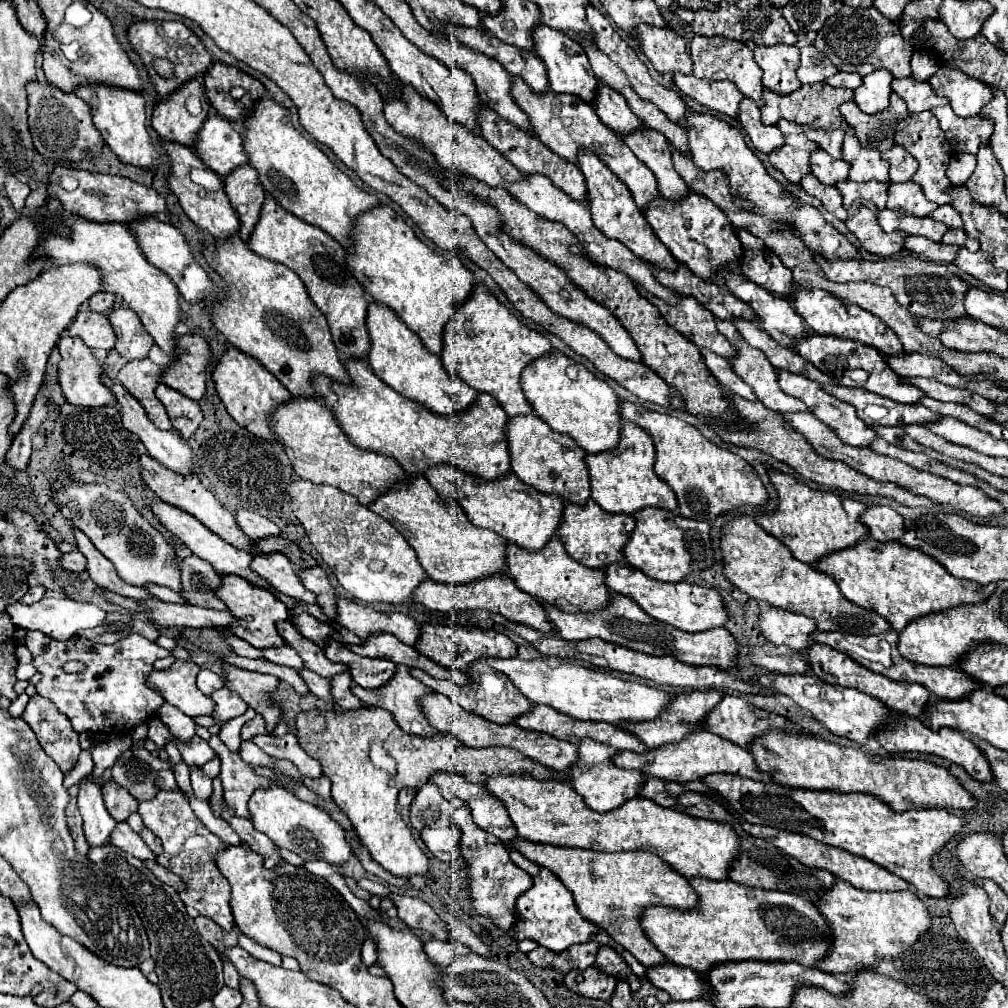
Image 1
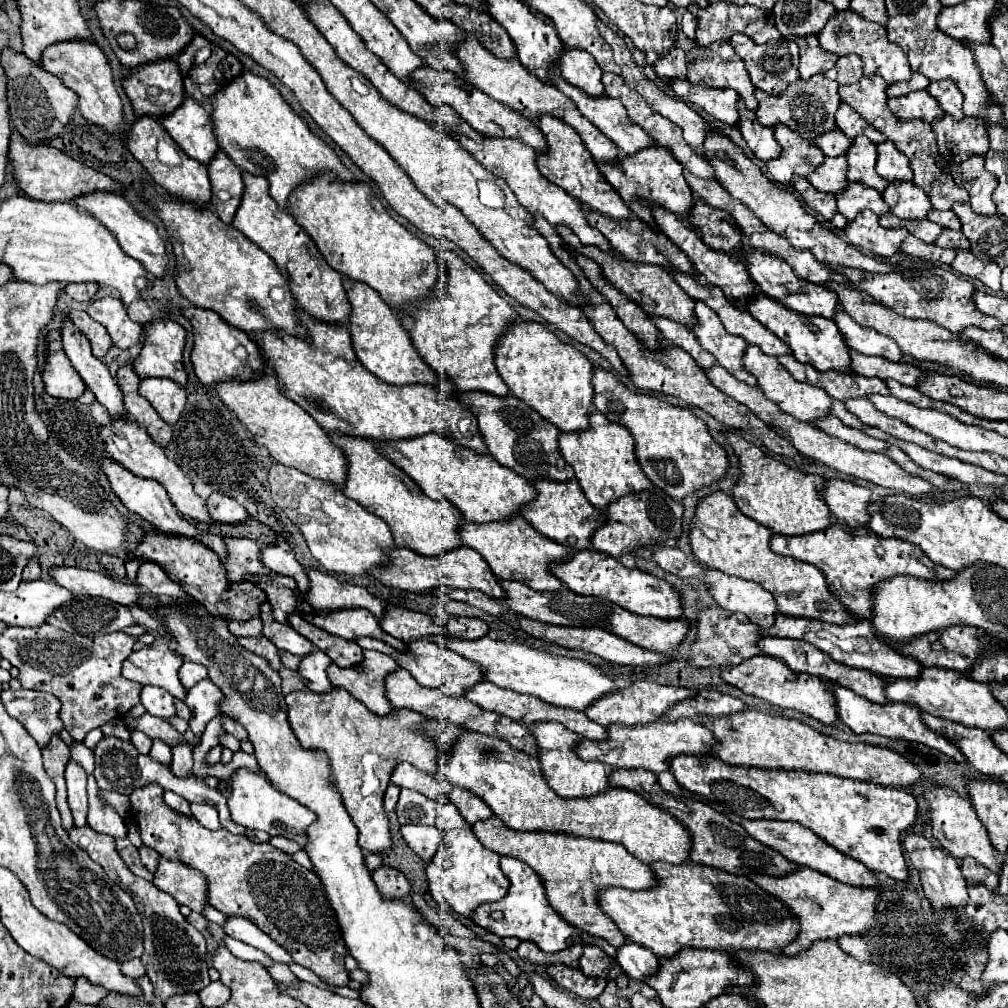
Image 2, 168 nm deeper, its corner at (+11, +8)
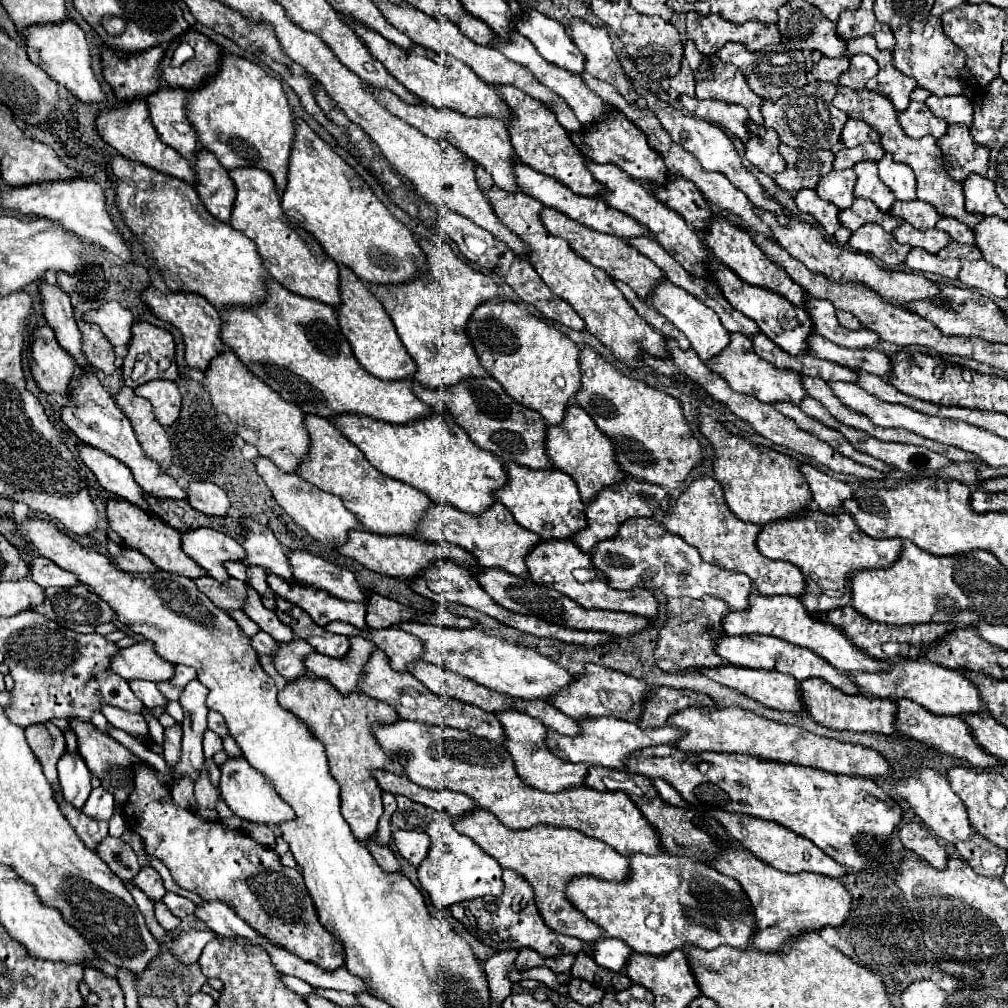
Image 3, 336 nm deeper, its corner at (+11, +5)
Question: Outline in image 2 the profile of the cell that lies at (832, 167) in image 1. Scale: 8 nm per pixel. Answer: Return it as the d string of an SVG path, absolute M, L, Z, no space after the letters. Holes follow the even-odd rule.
M844 156L842 158L826 158L822 162L822 166L818 166L818 170L814 174L810 174L808 182L814 184L814 188L820 192L840 194L848 186L846 172L848 172L848 162Z

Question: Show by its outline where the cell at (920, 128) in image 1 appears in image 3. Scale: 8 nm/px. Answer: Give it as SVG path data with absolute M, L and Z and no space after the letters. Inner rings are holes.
M838 87L838 93L834 97L834 105L842 111L848 113L848 117L852 119L862 119L866 121L870 127L874 127L876 131L880 131L880 145L890 151L894 155L894 161L906 163L914 169L916 173L916 181L918 181L918 199L926 201L930 205L936 207L936 211L944 217L954 217L962 223L966 223L970 229L982 219L976 217L974 213L966 213L964 209L964 191L962 191L962 183L954 181L942 163L942 153L936 147L936 139L934 137L922 137L922 139L912 139L906 133L902 133L902 127L898 123L896 117L896 109L894 105L890 105L890 99L882 97L880 93L868 91L868 89L848 89L848 87Z

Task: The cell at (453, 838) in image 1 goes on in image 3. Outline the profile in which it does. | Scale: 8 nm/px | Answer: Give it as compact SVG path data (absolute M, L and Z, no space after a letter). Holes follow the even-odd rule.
M396 831L394 835L394 843L396 843L396 849L398 853L410 861L412 865L420 865L428 851L430 851L430 837L428 833L420 833L420 831Z

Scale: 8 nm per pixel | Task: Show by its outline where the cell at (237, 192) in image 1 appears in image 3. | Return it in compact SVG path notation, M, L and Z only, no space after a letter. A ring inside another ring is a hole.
M208 149L198 151L194 169L198 175L196 191L200 195L200 201L216 219L228 223L236 199L236 187L228 171L218 163L214 153L210 153Z

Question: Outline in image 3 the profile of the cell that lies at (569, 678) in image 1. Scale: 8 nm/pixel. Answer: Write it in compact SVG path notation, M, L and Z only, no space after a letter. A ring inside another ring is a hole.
M402 623L404 631L416 635L424 643L424 661L440 665L448 671L454 671L462 677L468 677L488 689L506 693L520 699L544 699L548 701L576 677L560 667L556 661L536 653L530 647L518 647L504 639L486 635L478 629L448 629L440 625L420 625L420 623Z

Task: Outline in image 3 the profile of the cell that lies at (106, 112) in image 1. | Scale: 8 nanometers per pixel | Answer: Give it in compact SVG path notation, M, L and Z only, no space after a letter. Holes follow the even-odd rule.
M66 19L56 25L30 27L24 33L24 41L26 41L26 51L30 61L42 67L54 81L62 83L74 97L78 97L82 103L88 103L88 105L104 103L106 95L92 71L92 53L90 53L86 35L72 19Z

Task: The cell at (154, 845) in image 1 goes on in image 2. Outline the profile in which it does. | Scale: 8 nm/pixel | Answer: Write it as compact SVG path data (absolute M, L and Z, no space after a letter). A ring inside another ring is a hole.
M142 846L142 848L140 848L140 858L142 858L144 866L154 874L154 872L156 872L156 866L158 866L160 854L158 854L156 850L150 850L148 846Z

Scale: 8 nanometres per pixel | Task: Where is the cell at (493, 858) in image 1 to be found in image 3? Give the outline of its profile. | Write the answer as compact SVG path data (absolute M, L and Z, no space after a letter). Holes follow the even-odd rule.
M440 813L428 827L432 839L428 857L418 867L420 885L430 893L432 903L438 909L448 909L454 903L476 899L476 897L498 897L502 895L502 867L490 855L486 855L470 837L460 835L454 829L454 821L448 813Z

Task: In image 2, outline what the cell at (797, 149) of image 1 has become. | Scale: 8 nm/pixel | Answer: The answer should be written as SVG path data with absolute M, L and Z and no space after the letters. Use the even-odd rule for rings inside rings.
M776 126L774 130L776 130L776 140L782 146L780 158L770 160L766 164L770 178L774 182L788 186L794 174L808 178L824 162L822 150L812 142L798 138L798 134L794 134L792 130L786 130L786 126Z

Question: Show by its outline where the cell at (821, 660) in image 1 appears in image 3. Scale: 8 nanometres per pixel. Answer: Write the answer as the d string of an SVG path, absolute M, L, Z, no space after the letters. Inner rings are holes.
M724 635L720 637L718 645L716 645L716 653L720 657L724 657L726 661L730 661L732 665L740 665L740 667L748 667L748 669L772 669L772 671L780 671L786 675L796 677L798 681L806 681L806 679L824 679L830 685L834 685L836 689L840 689L842 693L848 695L860 695L862 691L854 685L854 681L850 681L850 677L846 673L838 673L838 669L834 669L832 665L828 665L828 661L824 661L822 657L818 657L814 651L798 647L798 645L790 645L778 637L770 637L770 635L742 635L742 637L730 637Z

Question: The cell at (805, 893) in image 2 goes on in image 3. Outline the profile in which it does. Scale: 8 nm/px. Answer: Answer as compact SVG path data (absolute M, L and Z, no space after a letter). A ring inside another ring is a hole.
M742 845L726 847L712 867L728 877L734 877L754 905L758 919L758 931L752 945L764 953L778 953L786 943L798 939L808 931L822 931L824 927L840 927L850 913L852 895L840 885L838 879L830 879L820 873L784 873L754 857Z

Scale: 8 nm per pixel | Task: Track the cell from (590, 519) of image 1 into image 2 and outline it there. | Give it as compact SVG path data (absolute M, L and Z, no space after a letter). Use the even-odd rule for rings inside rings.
M542 478L542 480L530 480L530 482L536 490L536 498L522 506L524 520L530 522L532 528L542 532L544 536L552 538L554 542L562 542L562 546L566 546L568 550L592 548L590 544L592 532L606 522L606 512L596 510L592 504L588 504L578 480L572 478L568 482L550 482Z

